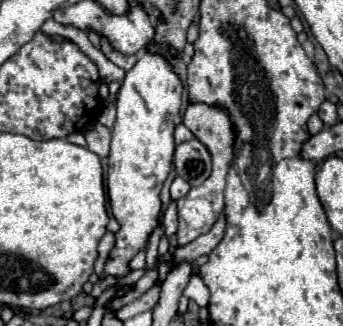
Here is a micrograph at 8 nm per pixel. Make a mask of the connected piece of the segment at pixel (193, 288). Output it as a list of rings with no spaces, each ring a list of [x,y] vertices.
[[[192,276],[186,290],[184,290],[184,296],[188,300],[194,300],[198,306],[208,306],[208,298],[210,298],[210,292],[208,292],[208,286],[202,282],[200,276]]]

